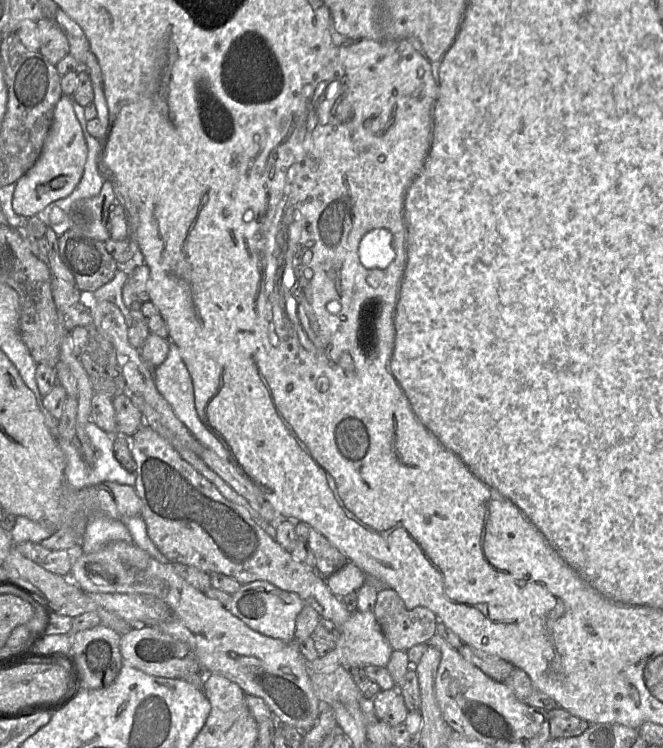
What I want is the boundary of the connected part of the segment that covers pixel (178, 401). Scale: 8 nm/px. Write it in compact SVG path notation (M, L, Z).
M170 342L169 352L165 361L153 368L153 378L158 391L170 404L179 420L189 429L193 436L203 445L214 451L220 458L229 459L228 452L221 442L201 422L195 407L194 389L189 371L181 357L179 348Z

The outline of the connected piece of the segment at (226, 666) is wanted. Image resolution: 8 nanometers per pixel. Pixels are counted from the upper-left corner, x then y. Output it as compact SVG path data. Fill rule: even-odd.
M114 541L98 551L82 552L75 559L69 578L86 593L143 593L163 600L171 609L171 616L163 623L153 626L185 642L195 654L202 672L220 674L239 685L245 694L262 698L279 724L290 725L304 732L317 722L322 703L313 690L305 658L298 646L298 641L313 635L321 619L319 613L310 605L304 605L296 618L294 641L285 642L265 636L248 627L218 600L209 598L204 592L190 585L171 565L161 563L134 542Z

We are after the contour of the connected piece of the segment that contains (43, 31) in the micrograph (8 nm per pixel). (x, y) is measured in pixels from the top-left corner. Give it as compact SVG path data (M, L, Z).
M53 18L40 19L36 25L40 39L40 54L55 66L70 54L69 42Z

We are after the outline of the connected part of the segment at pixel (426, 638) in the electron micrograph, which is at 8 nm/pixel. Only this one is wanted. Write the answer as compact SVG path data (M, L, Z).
M391 588L378 591L374 614L393 650L408 651L415 645L428 644L437 633L434 612L422 606L408 609Z

